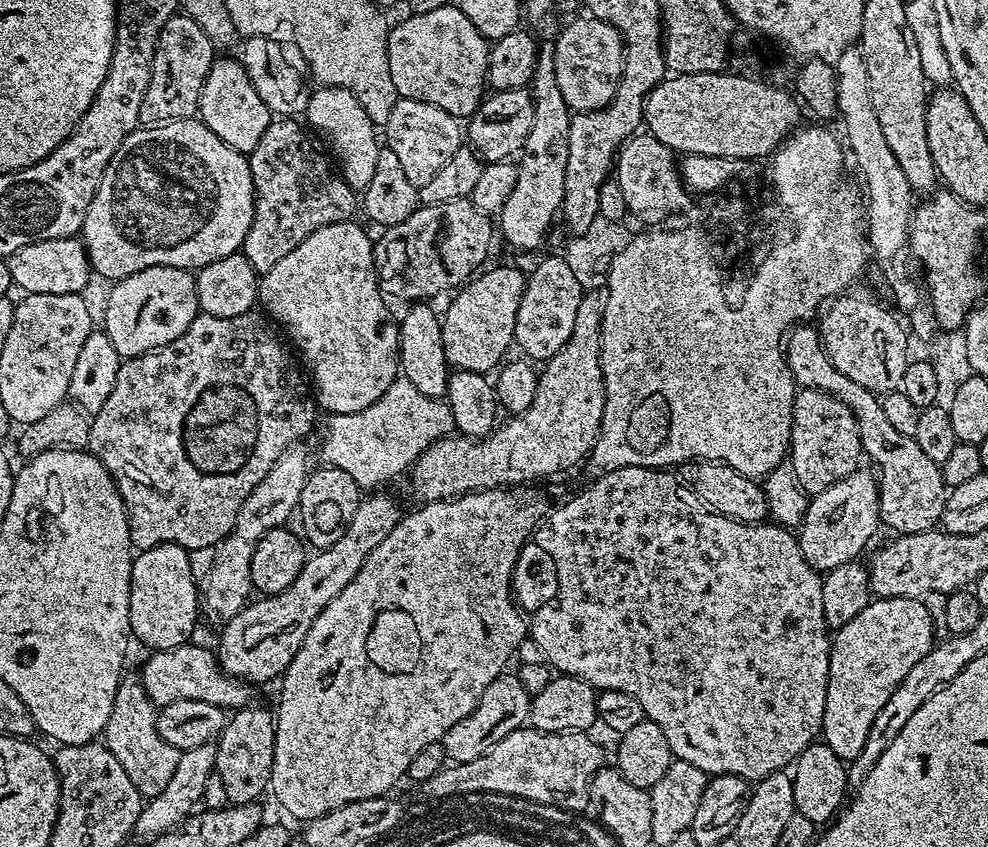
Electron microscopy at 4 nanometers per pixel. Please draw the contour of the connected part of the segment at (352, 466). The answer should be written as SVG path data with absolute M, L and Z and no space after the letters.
M397 378L366 410L354 414L332 414L327 417L320 456L325 465L346 470L361 490L376 490L399 472L407 473L430 444L447 436L456 427L447 399L427 396L414 382Z

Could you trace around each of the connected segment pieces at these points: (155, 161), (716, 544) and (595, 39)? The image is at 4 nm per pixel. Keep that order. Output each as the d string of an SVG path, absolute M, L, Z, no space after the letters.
M199 119L166 120L151 126L138 126L125 138L122 146L118 146L114 158L108 163L102 174L102 182L90 202L90 210L86 210L82 241L88 252L91 271L96 276L105 276L108 282L115 282L134 274L138 270L146 270L154 266L174 266L175 268L199 270L206 267L211 260L235 256L244 247L246 230L250 230L250 222L254 218L255 197L254 182L250 174L247 155L234 150L234 146L226 146L226 142L222 142L222 138L218 138L218 134L211 132Z
M631 464L605 471L589 488L549 511L534 529L534 543L542 546L556 567L556 594L530 616L530 638L538 642L545 661L557 673L577 676L597 690L622 690L642 702L645 717L666 734L677 760L685 760L705 774L733 772L755 782L771 772L787 769L821 735L824 727L830 629L822 606L821 573L812 567L789 529L775 522L745 522L723 516L702 502L691 487L683 488L675 471Z
M591 14L576 16L554 43L558 86L573 113L594 112L614 98L624 73L624 39L619 29Z

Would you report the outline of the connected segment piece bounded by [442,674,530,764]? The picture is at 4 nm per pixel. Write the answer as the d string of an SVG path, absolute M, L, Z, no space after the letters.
M501 674L498 678L494 678L494 682L490 682L490 686L482 690L482 698L478 698L474 710L470 710L470 714L466 714L462 722L454 722L454 726L446 730L442 741L445 757L452 764L474 762L474 758L486 754L490 746L502 742L506 734L528 724L529 703L530 693L525 690L515 674Z

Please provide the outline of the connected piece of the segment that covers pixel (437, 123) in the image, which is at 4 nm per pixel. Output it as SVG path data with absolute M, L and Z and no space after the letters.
M397 99L394 110L390 110L390 118L383 125L382 136L386 146L398 154L402 166L406 170L406 178L414 182L419 190L426 186L430 178L434 178L446 162L462 147L462 124L457 117L451 116L442 106L434 106L425 100Z

